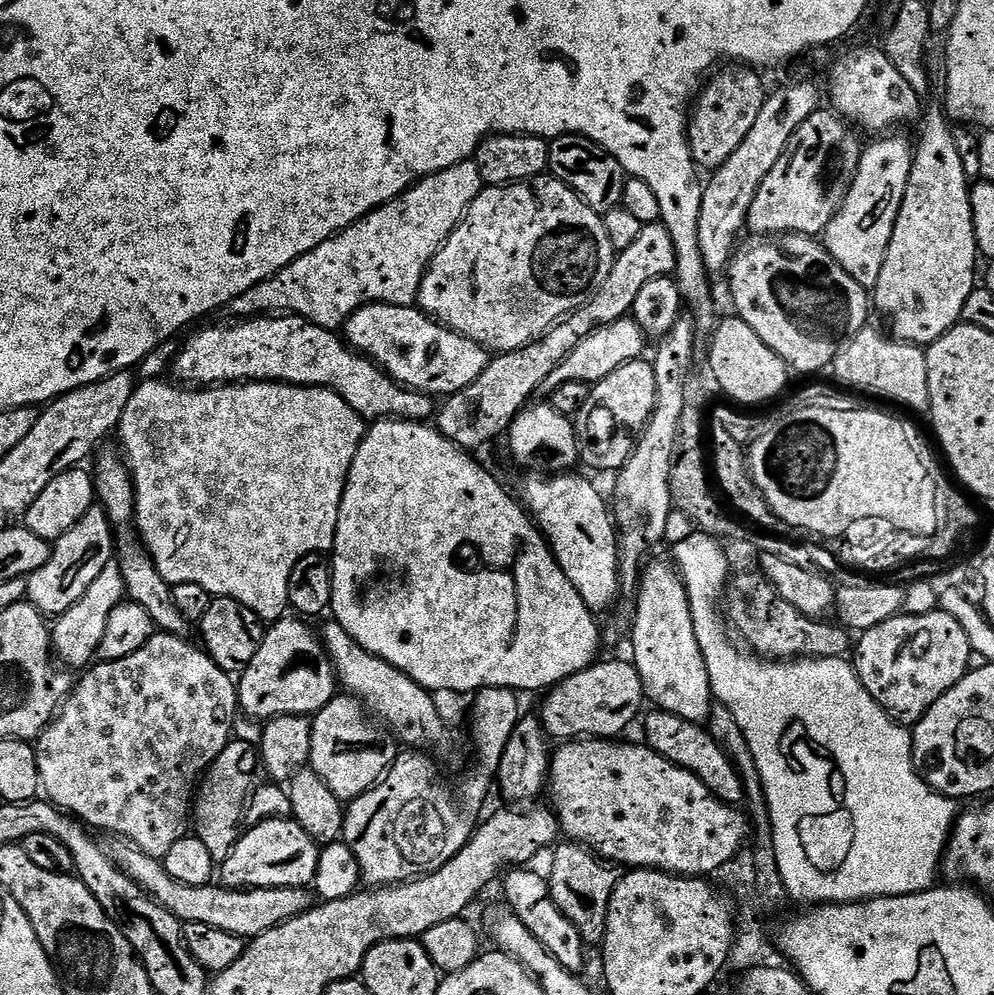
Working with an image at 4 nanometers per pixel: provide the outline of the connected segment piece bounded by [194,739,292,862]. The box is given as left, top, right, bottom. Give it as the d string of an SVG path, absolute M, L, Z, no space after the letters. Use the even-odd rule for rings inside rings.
M233 739L208 767L194 796L194 835L210 850L214 862L223 862L230 850L255 824L291 813L287 791L270 778L260 761L257 745Z

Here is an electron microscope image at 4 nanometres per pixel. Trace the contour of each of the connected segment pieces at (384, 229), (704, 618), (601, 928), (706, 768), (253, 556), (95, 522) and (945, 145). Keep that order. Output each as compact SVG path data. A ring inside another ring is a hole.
M475 159L464 160L461 164L450 166L425 180L418 180L407 188L401 196L386 202L354 222L343 232L332 236L322 246L302 254L290 266L262 281L258 286L246 290L238 299L233 300L230 308L240 318L251 318L261 314L291 314L305 316L318 326L339 329L346 317L357 312L363 304L393 304L394 306L412 306L417 303L420 282L424 271L435 258L441 246L447 242L449 234L460 225L468 207L478 198L485 188L484 179L478 174Z
M694 530L690 534L690 538L671 545L670 556L681 578L684 579L686 594L690 598L690 618L694 618L694 635L698 638L702 658L706 662L706 670L710 674L712 695L719 703L726 706L726 710L730 710L730 714L734 714L738 726L742 726L742 734L746 734L746 742L750 742L750 754L754 754L754 762L758 766L758 774L762 778L764 787L764 797L770 810L772 841L774 842L774 854L778 858L778 870L782 874L782 882L786 886L789 897L793 901L801 900L804 906L819 906L822 904L859 904L861 900L876 900L879 896L905 896L915 892L928 891L937 883L938 873L942 868L944 850L958 815L957 801L933 790L916 773L912 757L911 731L905 725L888 719L882 706L878 706L878 702L874 702L874 698L870 698L866 686L862 686L862 682L858 678L855 667L847 659L835 656L834 658L789 658L779 661L775 658L757 658L748 650L739 652L732 645L731 638L727 636L730 628L726 623L725 613L718 603L726 587L723 546L725 545L710 533Z
M575 842L557 843L552 854L552 869L546 872L546 879L554 906L558 906L558 910L562 910L562 914L566 914L570 922L574 922L585 945L603 945L610 898L614 894L618 879L617 869L611 863L601 860L583 844Z
M652 710L652 713L646 716L643 720L645 719L644 736L648 739L645 740L647 747L653 748L662 758L690 770L715 796L723 797L724 791L734 784L734 769L731 760L725 756L722 746L714 742L707 727L659 710Z
M164 380L137 383L130 394L130 402L126 402L126 410L122 410L118 429L119 447L126 457L136 491L136 531L152 555L154 566L158 566L158 574L162 574L168 584L194 582L194 586L202 586L202 590L209 592L213 598L234 598L242 602L242 606L254 610L261 621L275 622L289 611L288 591L294 566L298 566L298 562L307 556L332 551L342 494L346 490L350 466L358 454L358 446L364 441L366 421L330 388L304 388L301 384L282 384L271 380L229 382L219 386L204 386L199 390L192 386L172 384Z
M94 506L82 514L82 518L62 538L52 544L52 556L38 571L27 577L27 603L34 605L46 618L61 616L102 574L102 570L110 567L114 560L114 533L112 523L103 508Z
M925 107L919 121L920 145L917 143L912 158L912 169L898 210L894 234L886 250L886 262L882 262L882 274L874 289L874 308L888 315L892 323L891 335L903 340L905 344L927 346L933 344L942 334L961 323L962 306L966 298L978 286L978 268L976 272L976 231L972 221L972 194L970 179L964 169L964 156L948 129L949 117L943 107Z

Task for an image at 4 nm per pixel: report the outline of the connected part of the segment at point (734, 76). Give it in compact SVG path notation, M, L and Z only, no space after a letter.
M739 62L728 67L732 68L721 67L699 89L690 112L688 144L692 147L692 160L701 169L720 168L722 162L726 162L726 158L730 158L730 154L734 154L734 150L742 146L742 138L750 134L750 126L754 126L764 105L766 87L764 88L763 78L759 76L761 73L755 67Z

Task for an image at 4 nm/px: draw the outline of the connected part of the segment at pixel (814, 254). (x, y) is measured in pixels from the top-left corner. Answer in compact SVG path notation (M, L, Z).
M786 232L773 235L772 244L767 244L764 238L756 240L741 243L726 269L735 315L744 320L746 326L750 326L750 330L754 330L754 334L758 334L758 338L778 354L778 358L786 361L793 373L827 369L841 348L869 323L869 293L850 278L838 262L834 262L819 239L803 236L801 232Z

